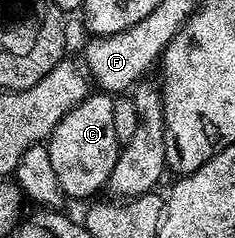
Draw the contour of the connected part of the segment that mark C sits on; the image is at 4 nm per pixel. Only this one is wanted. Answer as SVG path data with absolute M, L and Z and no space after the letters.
M93 91L55 127L53 136L47 142L47 148L51 163L55 166L59 187L65 192L66 198L92 198L97 195L92 193L108 186L109 176L119 152L114 120L113 97L104 91Z

